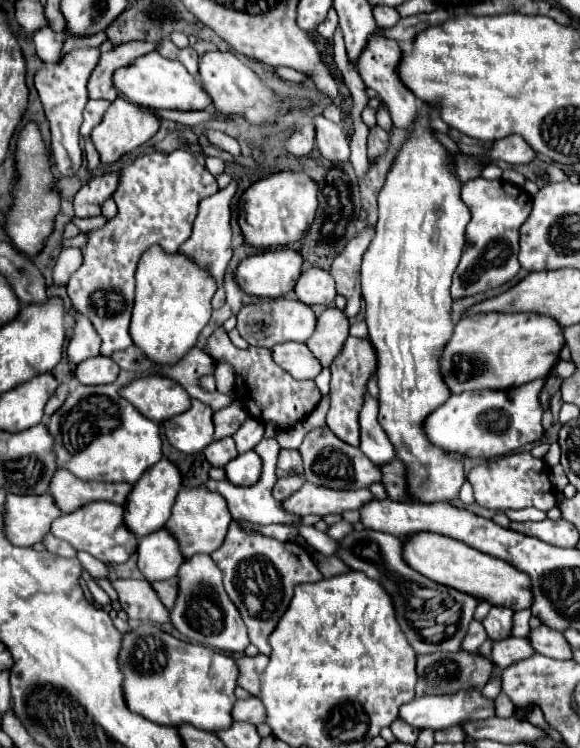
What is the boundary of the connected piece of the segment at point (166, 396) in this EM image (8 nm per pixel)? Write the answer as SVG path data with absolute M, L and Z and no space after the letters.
M163 376L133 380L121 388L121 396L125 396L143 416L153 422L163 422L183 414L191 404L191 396L185 392L185 388Z

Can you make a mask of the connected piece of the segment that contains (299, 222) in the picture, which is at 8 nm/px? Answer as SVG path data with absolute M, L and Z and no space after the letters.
M279 172L251 184L241 196L243 216L239 228L245 242L255 248L277 248L305 238L317 208L317 186L303 172Z

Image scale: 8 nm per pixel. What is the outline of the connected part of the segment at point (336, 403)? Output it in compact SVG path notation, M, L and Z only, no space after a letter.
M349 336L343 352L331 364L331 408L327 414L327 426L343 442L359 446L359 412L365 402L367 382L377 370L377 352L369 338Z

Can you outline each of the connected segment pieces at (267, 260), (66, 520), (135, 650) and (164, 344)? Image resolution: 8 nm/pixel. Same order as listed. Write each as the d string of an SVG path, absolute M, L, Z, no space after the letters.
M289 248L273 250L273 252L263 252L261 256L249 256L241 260L241 264L235 270L235 282L237 286L247 294L247 296L257 296L257 298L281 298L289 294L301 274L301 254Z
M89 502L71 514L61 514L57 520L53 520L51 534L69 542L75 550L89 552L105 564L121 564L137 550L135 536L127 532L123 524L123 508L109 502Z
M141 622L135 626L129 634L123 636L123 648L121 648L121 670L125 672L125 684L123 692L127 698L129 710L145 716L147 720L161 724L161 726L181 726L191 724L201 730L219 732L231 728L233 720L233 706L237 702L235 688L237 688L237 676L239 668L233 658L219 654L207 646L181 642L175 636L163 632L155 624Z
M157 246L141 256L135 278L137 290L129 330L133 344L155 364L177 364L195 346L199 332L211 318L215 280L187 256L165 254Z

